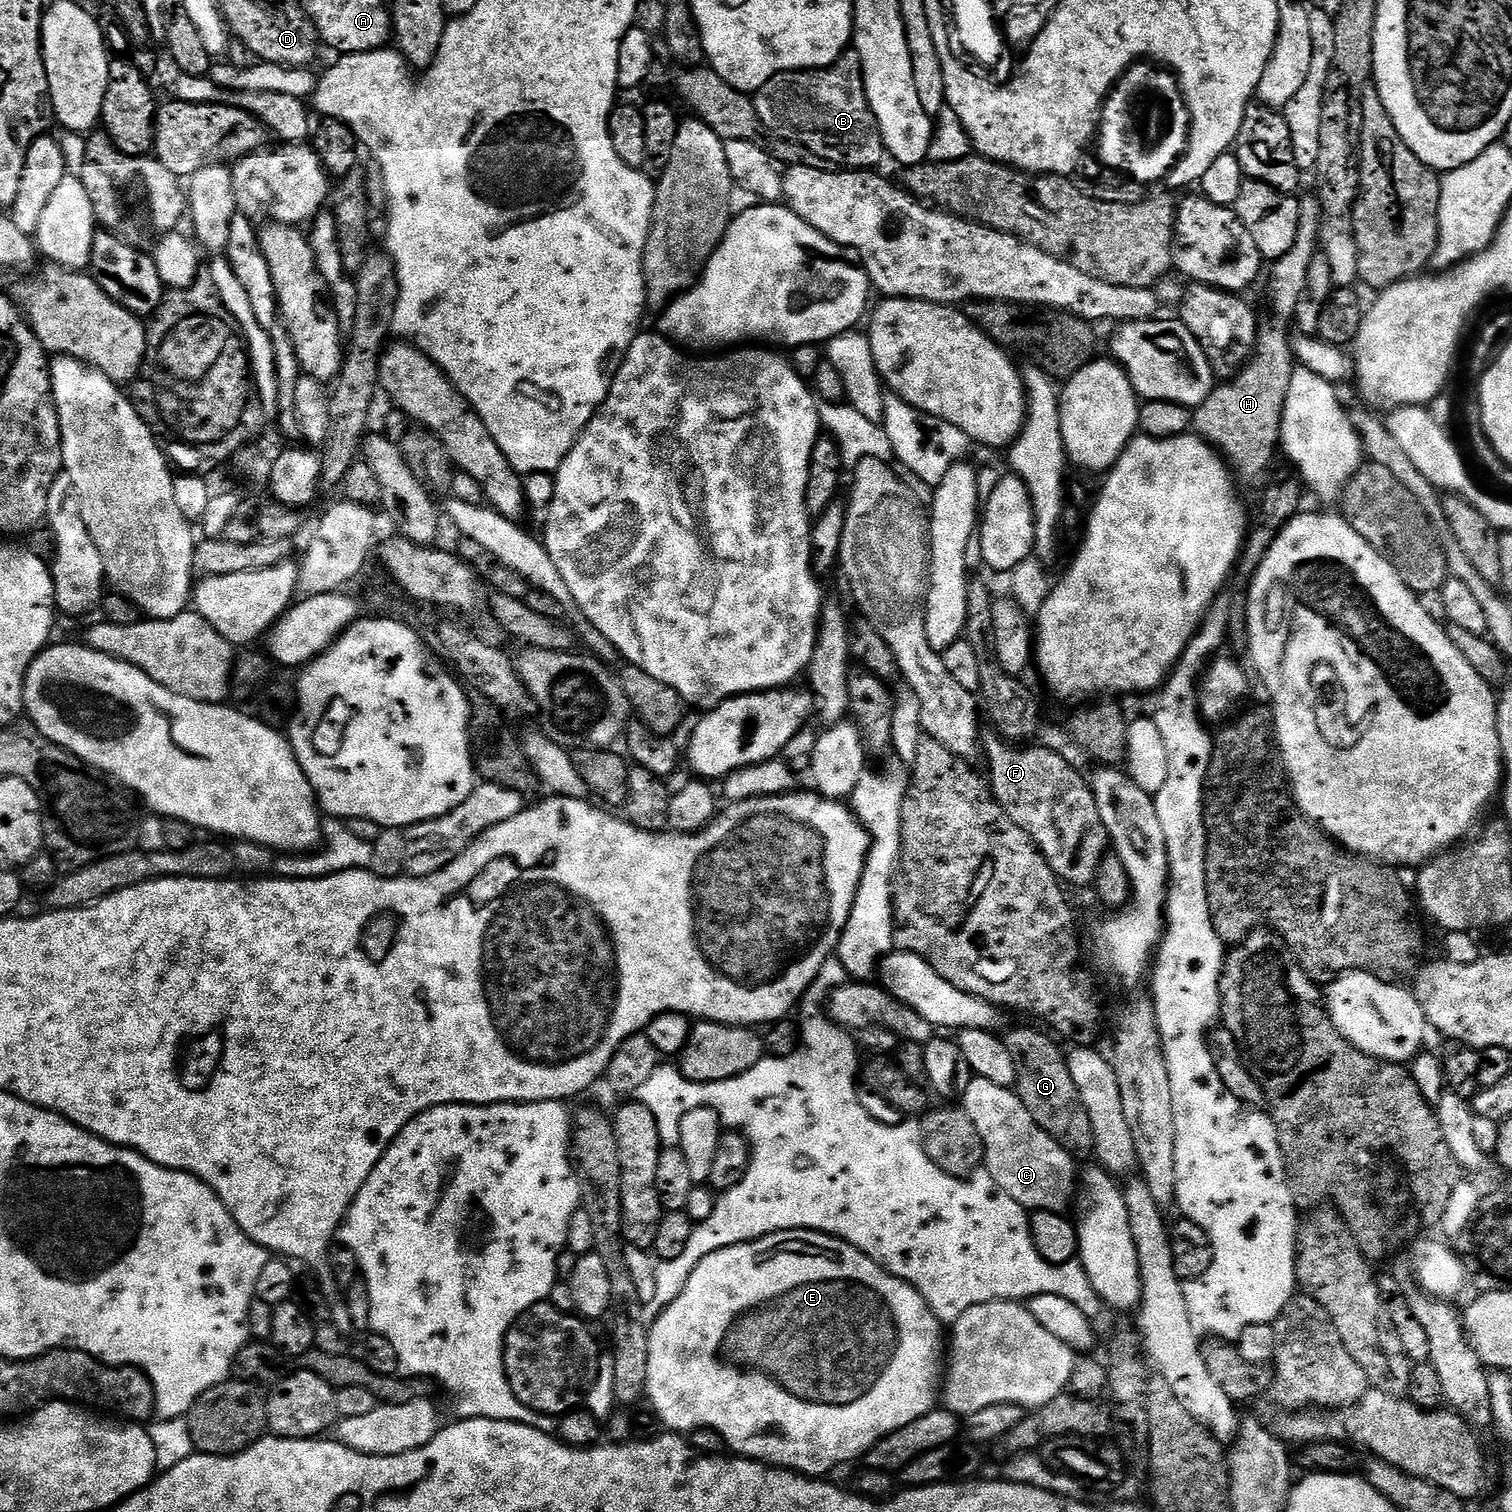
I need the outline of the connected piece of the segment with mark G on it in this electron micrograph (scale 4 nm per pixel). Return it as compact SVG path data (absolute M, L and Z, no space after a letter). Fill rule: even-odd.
M1012 1028L1008 1036L1003 1037L1005 1046L1016 1060L1015 1091L1026 1110L1030 1110L1034 1122L1038 1122L1038 1126L1049 1132L1073 1157L1091 1157L1094 1152L1094 1130L1080 1100L1078 1086L1074 1086L1074 1078L1070 1078L1065 1049L1060 1049L1055 1044L1057 1041L1047 1031L1044 1032L1036 1028Z

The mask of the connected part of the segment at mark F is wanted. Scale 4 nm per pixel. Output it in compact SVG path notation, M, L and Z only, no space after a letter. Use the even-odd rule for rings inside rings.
M985 731L982 736L982 752L985 757L988 755L986 783L1006 814L1010 814L1012 821L1032 837L1033 844L1040 849L1057 880L1065 885L1073 884L1076 888L1084 888L1087 884L1088 887L1095 885L1098 866L1109 851L1110 841L1089 781L1086 776L1084 780L1083 774L1054 749L1028 747L1032 746L1017 746L995 731Z

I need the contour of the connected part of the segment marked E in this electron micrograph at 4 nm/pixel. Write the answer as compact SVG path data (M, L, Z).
M808 1228L771 1232L760 1240L735 1244L702 1258L690 1274L680 1297L651 1321L648 1341L650 1362L646 1400L652 1403L661 1422L668 1427L665 1429L676 1434L691 1434L697 1428L714 1428L722 1434L733 1453L813 1478L827 1477L831 1468L848 1464L859 1456L861 1459L886 1434L902 1430L902 1426L910 1426L910 1422L931 1412L937 1407L942 1392L942 1373L946 1368L945 1329L920 1291L913 1284L891 1276L881 1264L875 1264L847 1240L838 1240L835 1236L812 1232Z

